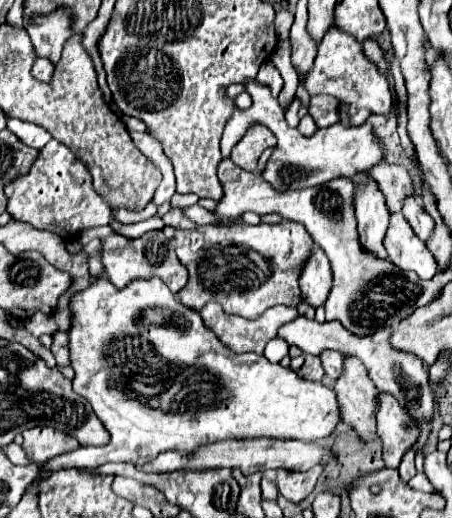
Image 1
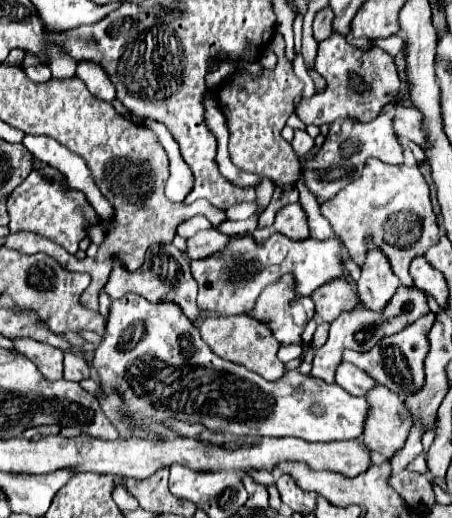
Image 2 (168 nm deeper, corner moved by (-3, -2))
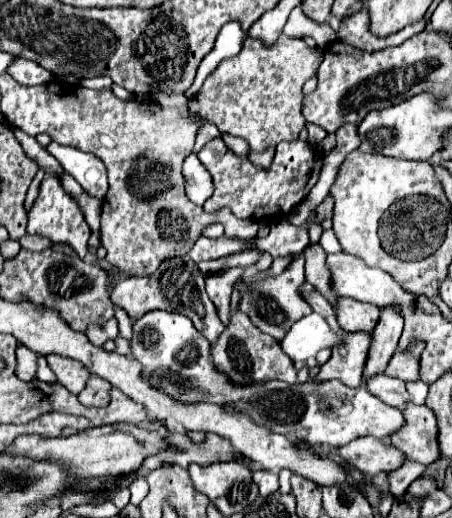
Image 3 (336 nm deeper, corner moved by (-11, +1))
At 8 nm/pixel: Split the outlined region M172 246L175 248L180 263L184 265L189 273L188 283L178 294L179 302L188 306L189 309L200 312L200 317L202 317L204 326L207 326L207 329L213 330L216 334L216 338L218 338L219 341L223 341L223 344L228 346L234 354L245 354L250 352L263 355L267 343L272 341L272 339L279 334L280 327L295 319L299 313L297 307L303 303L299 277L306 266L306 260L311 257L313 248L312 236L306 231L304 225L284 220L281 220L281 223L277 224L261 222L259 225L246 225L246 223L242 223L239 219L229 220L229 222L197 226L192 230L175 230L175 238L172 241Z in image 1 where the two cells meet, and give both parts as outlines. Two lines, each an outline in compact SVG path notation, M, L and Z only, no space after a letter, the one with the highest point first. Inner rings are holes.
M239 219L229 220L229 222L220 222L217 224L208 224L203 226L197 226L192 230L175 230L175 238L172 241L172 246L175 248L176 255L185 269L189 273L189 281L184 287L180 290L178 294L179 302L182 302L185 306L188 306L189 309L202 312L202 309L209 303L209 301L217 302L220 304L224 312L229 315L239 315L239 317L245 317L245 319L257 319L264 313L266 310L275 305L285 305L286 307L295 307L297 308L300 304L303 303L303 298L301 295L299 277L306 266L306 260L311 257L311 252L313 248L313 240L310 233L306 231L304 225L292 221L281 220L281 223L269 224L269 223L260 223L259 225L250 225L242 223Z
M209 301L202 309L202 312L200 312L200 317L202 317L204 326L207 326L207 329L213 330L216 338L219 341L223 341L223 344L228 346L234 354L250 352L263 355L267 343L279 334L280 327L295 319L298 313L295 307L275 305L275 307L271 307L262 313L257 319L250 320L245 319L245 317L239 317L239 315L229 315L223 311L220 304Z

